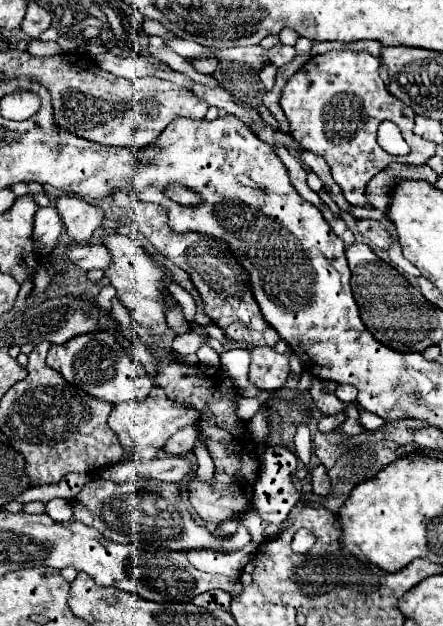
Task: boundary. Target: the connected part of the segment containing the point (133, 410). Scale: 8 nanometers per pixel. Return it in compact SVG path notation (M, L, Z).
M154 388L144 402L124 402L114 406L108 418L108 426L116 432L124 450L128 450L136 459L142 461L156 458L160 448L172 434L194 422L196 422L196 408L176 406L176 402L168 402L162 388Z

